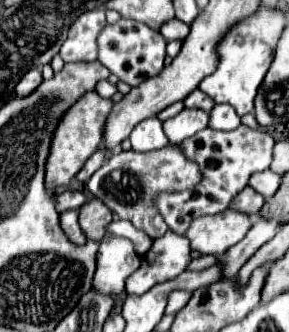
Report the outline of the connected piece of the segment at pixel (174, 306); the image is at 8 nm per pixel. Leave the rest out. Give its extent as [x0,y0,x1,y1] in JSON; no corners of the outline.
[165,291,191,315]

